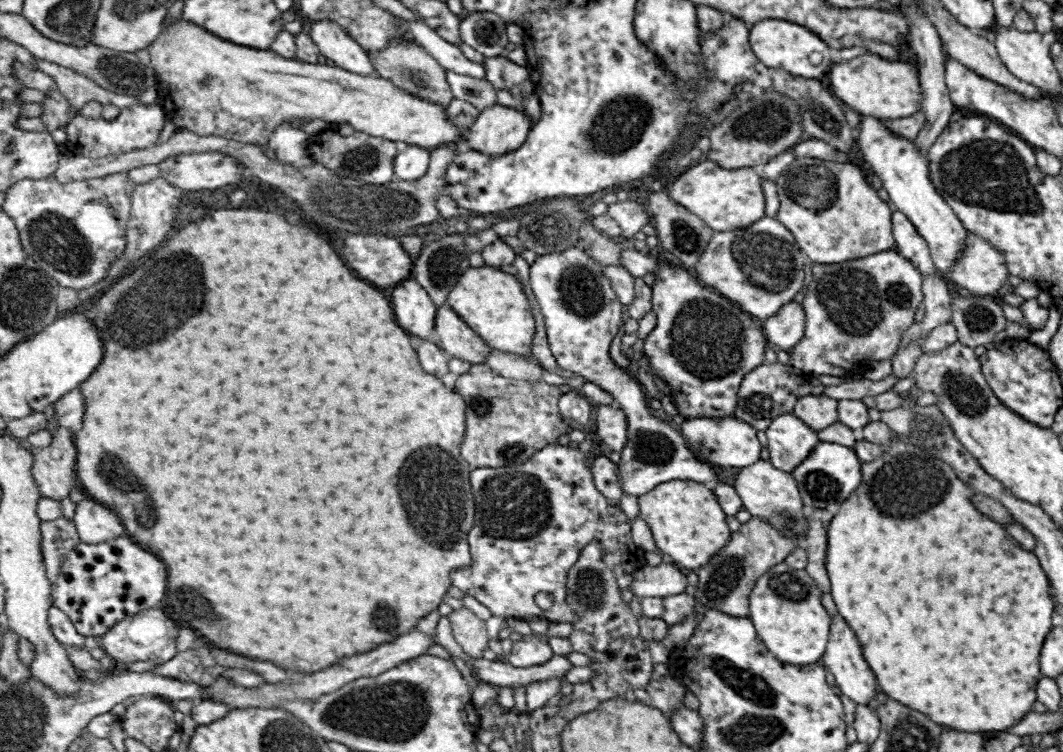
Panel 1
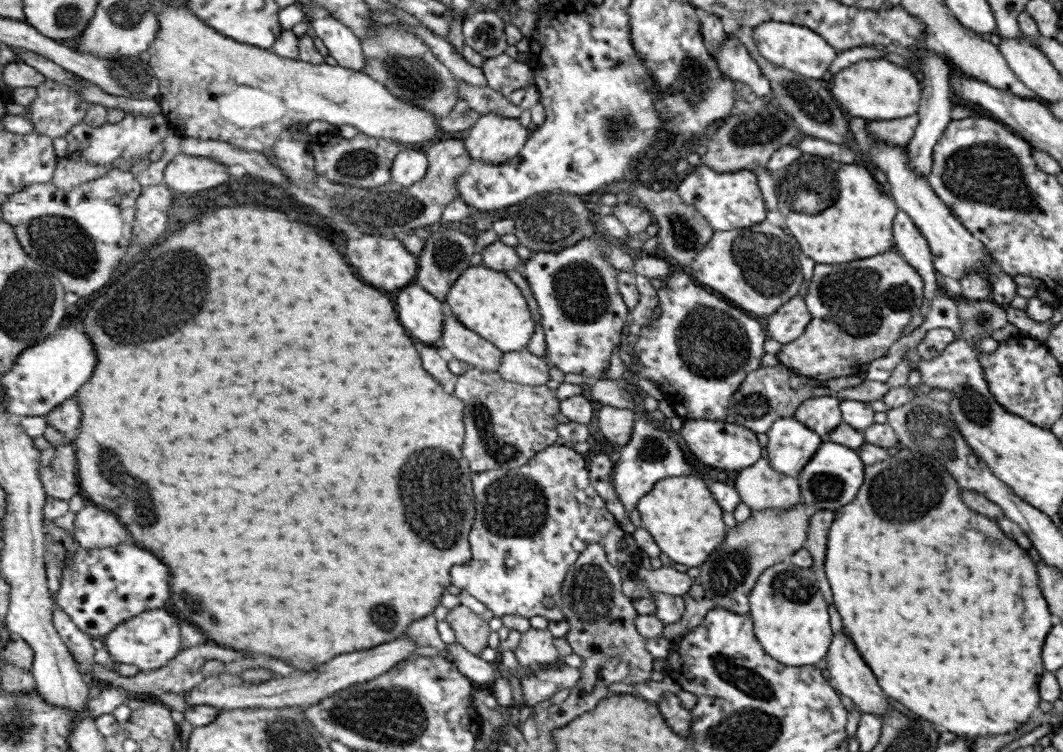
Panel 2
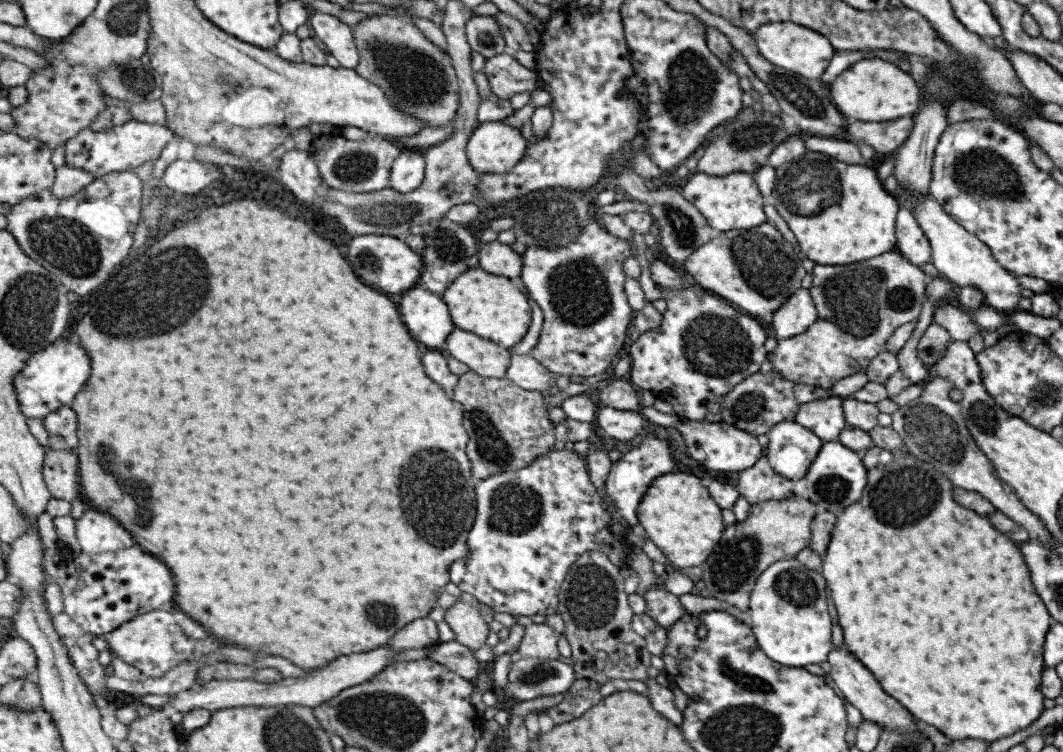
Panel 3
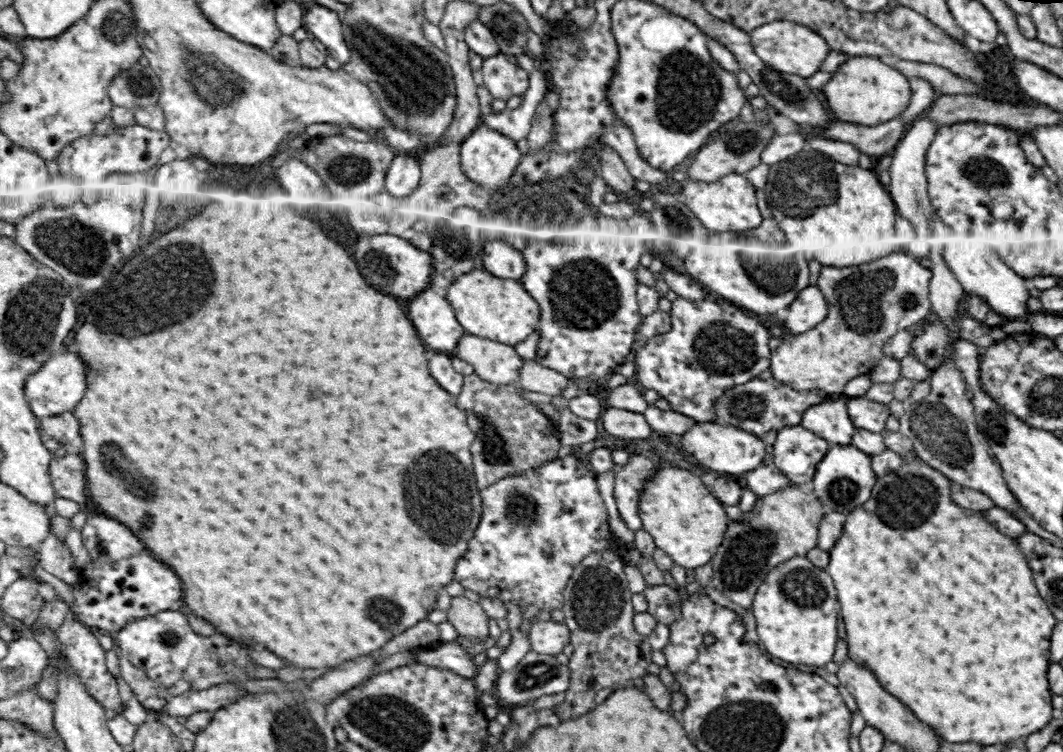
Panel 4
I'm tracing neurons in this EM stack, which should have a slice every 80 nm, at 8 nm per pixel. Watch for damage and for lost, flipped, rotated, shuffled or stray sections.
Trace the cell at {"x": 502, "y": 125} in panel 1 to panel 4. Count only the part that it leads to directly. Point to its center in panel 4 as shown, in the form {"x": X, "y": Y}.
{"x": 490, "y": 159}

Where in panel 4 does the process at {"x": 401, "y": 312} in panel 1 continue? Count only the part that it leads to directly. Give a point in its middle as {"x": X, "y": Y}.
{"x": 434, "y": 316}

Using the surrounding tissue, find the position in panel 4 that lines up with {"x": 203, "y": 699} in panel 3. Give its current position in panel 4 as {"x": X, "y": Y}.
{"x": 208, "y": 699}

